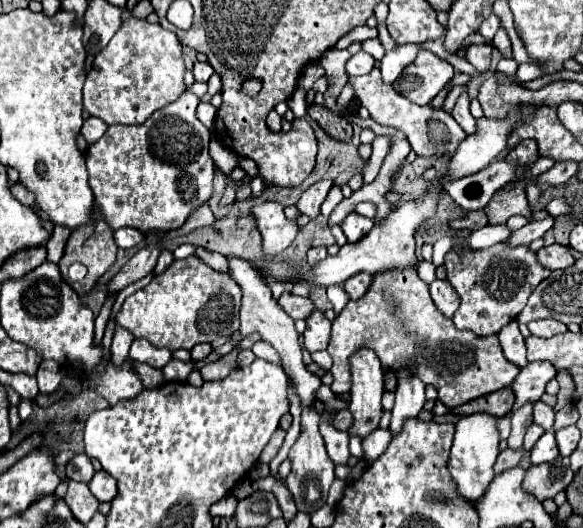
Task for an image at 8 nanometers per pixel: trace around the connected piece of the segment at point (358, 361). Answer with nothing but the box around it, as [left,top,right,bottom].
[348,350,384,438]

